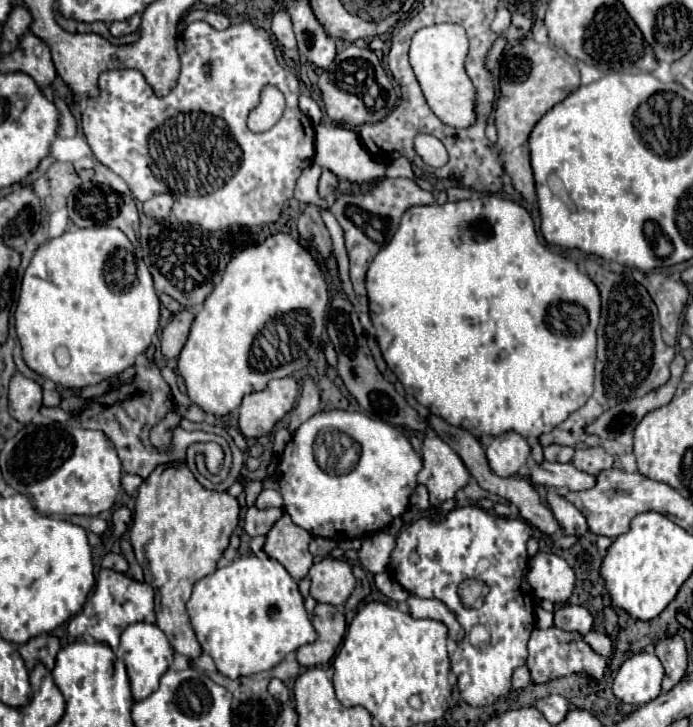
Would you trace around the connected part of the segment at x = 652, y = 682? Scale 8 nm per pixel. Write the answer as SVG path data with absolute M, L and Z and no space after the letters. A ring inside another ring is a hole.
M633 655L617 671L613 681L613 693L617 699L629 705L649 703L661 693L663 675L663 665L659 663L657 655Z

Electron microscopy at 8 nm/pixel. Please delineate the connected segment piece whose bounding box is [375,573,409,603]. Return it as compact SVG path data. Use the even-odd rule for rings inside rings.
M379 573L379 575L375 577L375 583L377 583L379 591L381 591L385 597L389 597L389 599L393 599L393 601L397 601L397 603L405 603L405 601L409 599L409 593L407 593L399 583L395 583L395 579L391 579L387 573Z

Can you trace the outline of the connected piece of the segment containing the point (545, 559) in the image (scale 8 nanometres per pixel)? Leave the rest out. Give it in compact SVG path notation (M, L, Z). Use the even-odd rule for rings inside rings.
M537 553L531 557L525 579L539 599L555 605L565 605L575 587L573 569L555 553Z

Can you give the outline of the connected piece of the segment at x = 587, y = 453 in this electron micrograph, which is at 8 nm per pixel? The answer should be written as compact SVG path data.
M591 447L591 449L577 449L573 457L573 465L587 473L601 473L605 469L611 469L615 463L615 457L605 451L603 447Z

